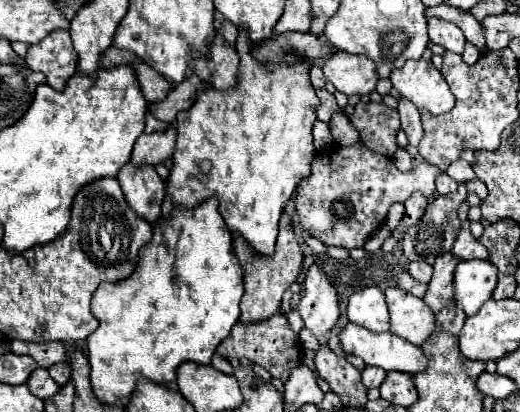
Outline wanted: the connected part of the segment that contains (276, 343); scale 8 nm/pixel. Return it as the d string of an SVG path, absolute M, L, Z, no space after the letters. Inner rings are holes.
M278 312L276 316L264 320L264 322L256 322L256 324L248 324L244 326L242 322L236 322L234 328L230 330L228 338L224 338L216 350L222 358L248 358L254 364L260 364L262 368L266 368L272 378L280 378L282 382L288 380L290 370L298 364L298 346L296 346L296 336L286 320L286 316L282 312Z

